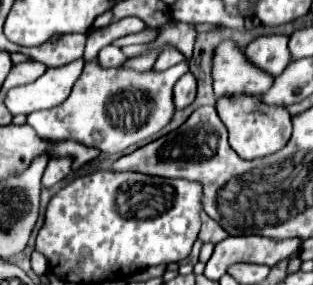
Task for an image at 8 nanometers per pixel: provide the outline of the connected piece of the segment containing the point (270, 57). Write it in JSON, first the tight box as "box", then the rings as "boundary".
{"box":[244,36,290,76],"boundary":[[[258,36],[246,46],[244,52],[250,62],[264,68],[272,76],[280,76],[282,70],[290,64],[288,36]]]}

